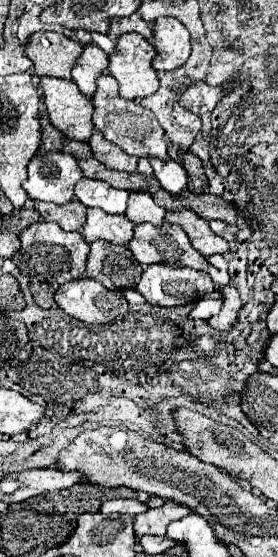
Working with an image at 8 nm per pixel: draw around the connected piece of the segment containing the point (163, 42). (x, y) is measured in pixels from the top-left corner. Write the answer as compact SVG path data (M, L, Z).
M159 17L155 21L151 43L157 51L151 65L157 71L173 71L181 67L191 53L189 31L175 17Z

